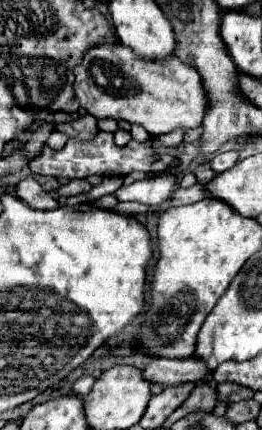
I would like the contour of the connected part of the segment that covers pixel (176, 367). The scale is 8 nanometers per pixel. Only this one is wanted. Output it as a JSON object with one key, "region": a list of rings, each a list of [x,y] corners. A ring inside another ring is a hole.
{"region":[[[155,358],[145,370],[143,378],[149,382],[159,382],[165,388],[183,384],[183,382],[199,382],[207,378],[207,366],[199,362],[199,358]]]}

